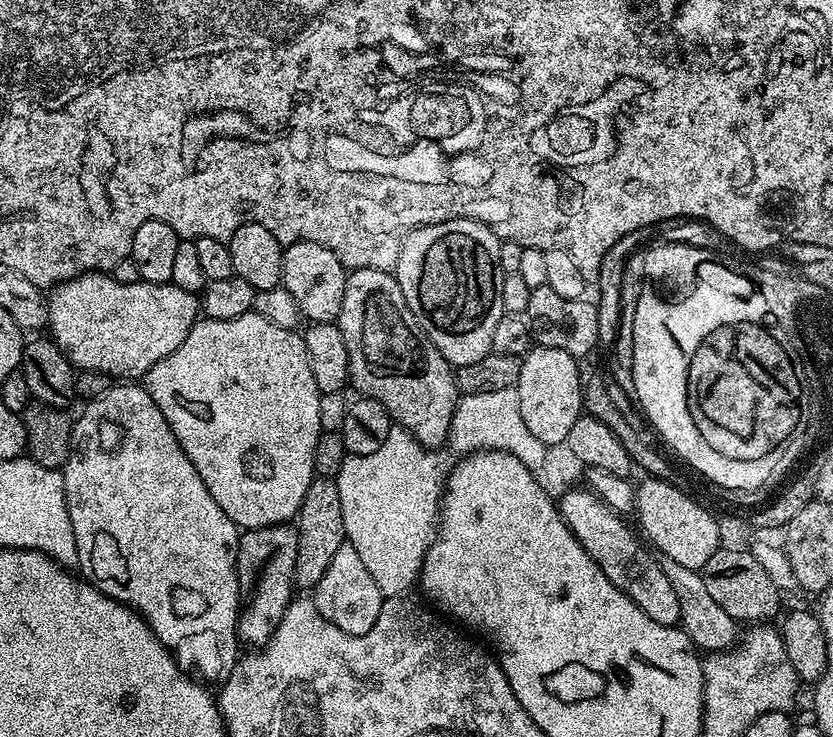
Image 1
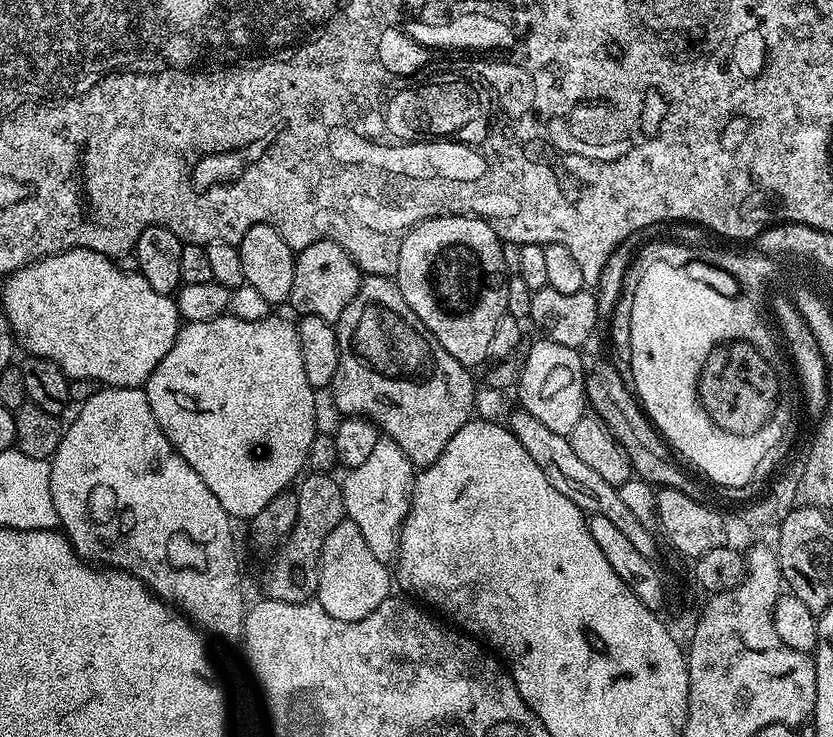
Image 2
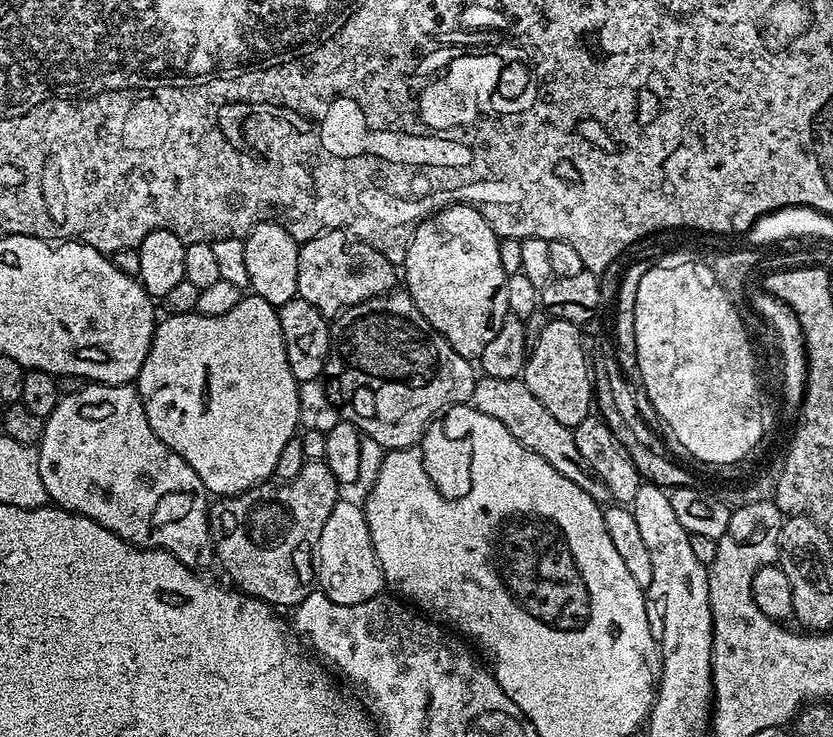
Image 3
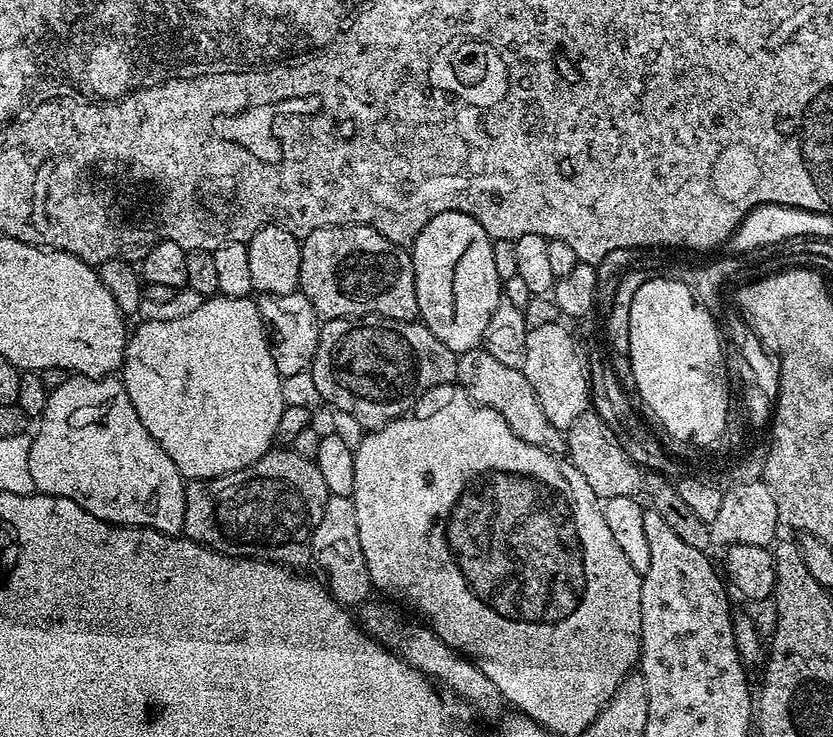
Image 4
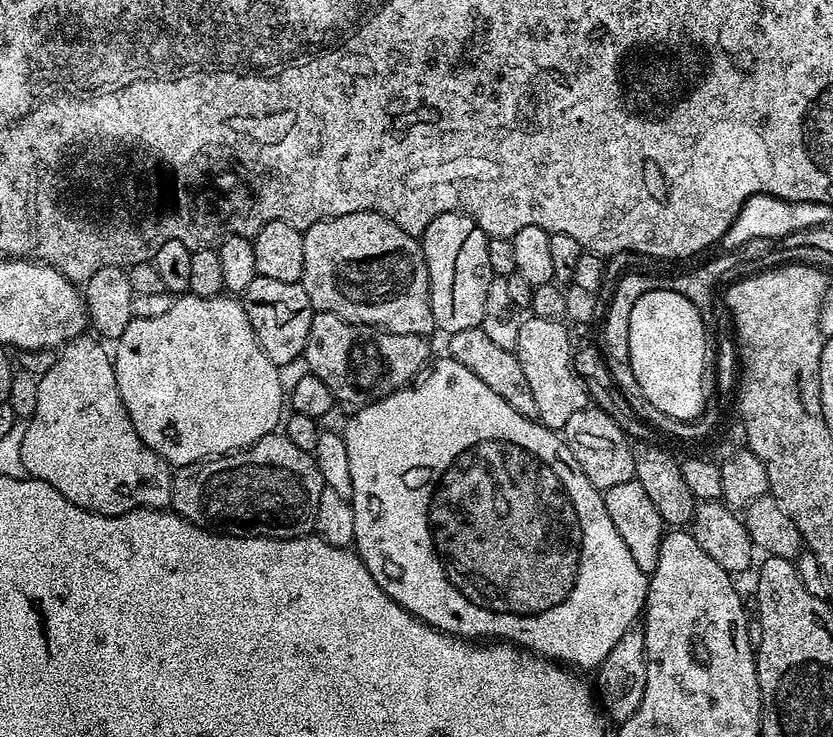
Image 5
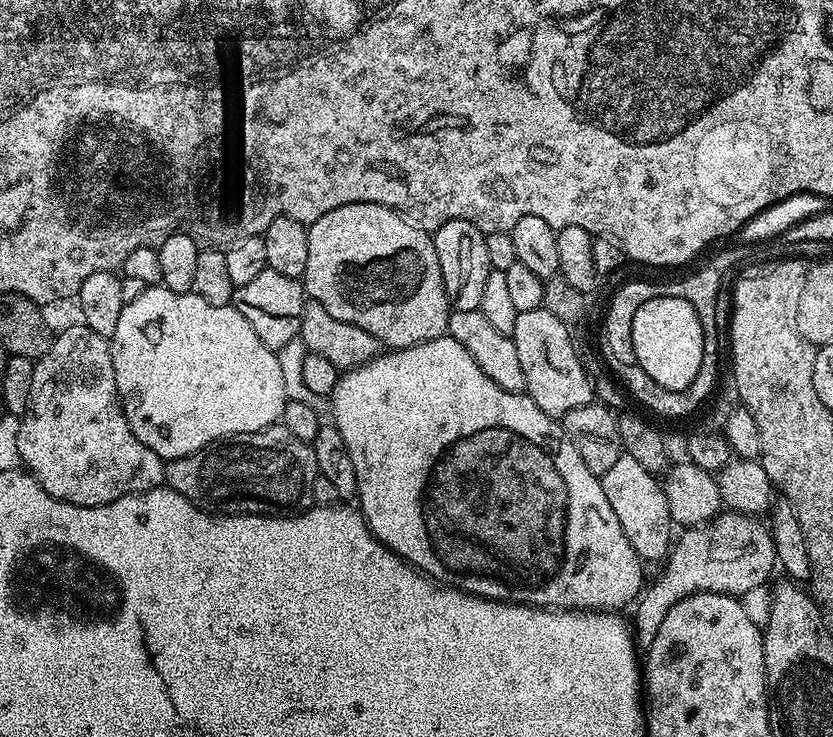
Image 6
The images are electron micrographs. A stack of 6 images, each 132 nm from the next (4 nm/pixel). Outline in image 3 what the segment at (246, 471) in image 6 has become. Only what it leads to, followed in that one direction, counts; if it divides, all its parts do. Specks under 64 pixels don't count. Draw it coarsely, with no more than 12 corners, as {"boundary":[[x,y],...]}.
{"boundary":[[327,464],[208,510],[241,593],[295,609],[341,499]]}

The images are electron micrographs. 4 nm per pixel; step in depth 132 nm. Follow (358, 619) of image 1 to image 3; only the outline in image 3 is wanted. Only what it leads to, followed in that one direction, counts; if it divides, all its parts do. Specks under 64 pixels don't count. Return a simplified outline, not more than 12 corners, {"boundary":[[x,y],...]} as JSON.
{"boundary":[[336,501],[314,549],[319,591],[339,604],[381,595],[364,509]]}

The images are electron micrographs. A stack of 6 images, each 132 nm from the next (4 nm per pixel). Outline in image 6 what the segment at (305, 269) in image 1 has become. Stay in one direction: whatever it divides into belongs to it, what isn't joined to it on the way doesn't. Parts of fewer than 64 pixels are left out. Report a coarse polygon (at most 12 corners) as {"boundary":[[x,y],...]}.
{"boundary":[[381,204],[307,225],[302,283],[388,350],[447,333],[432,236]]}

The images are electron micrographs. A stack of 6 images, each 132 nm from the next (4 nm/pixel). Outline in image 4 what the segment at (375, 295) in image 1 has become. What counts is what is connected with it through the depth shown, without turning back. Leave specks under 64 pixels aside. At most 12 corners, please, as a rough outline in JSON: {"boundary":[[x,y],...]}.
{"boundary":[[423,322],[321,323],[325,405],[371,430],[456,378]]}

